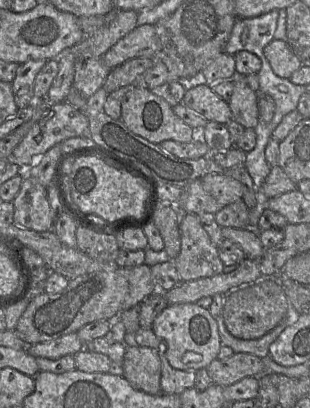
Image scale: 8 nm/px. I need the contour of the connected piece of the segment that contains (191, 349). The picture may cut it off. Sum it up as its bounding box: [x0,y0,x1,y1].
[152,303,222,370]

